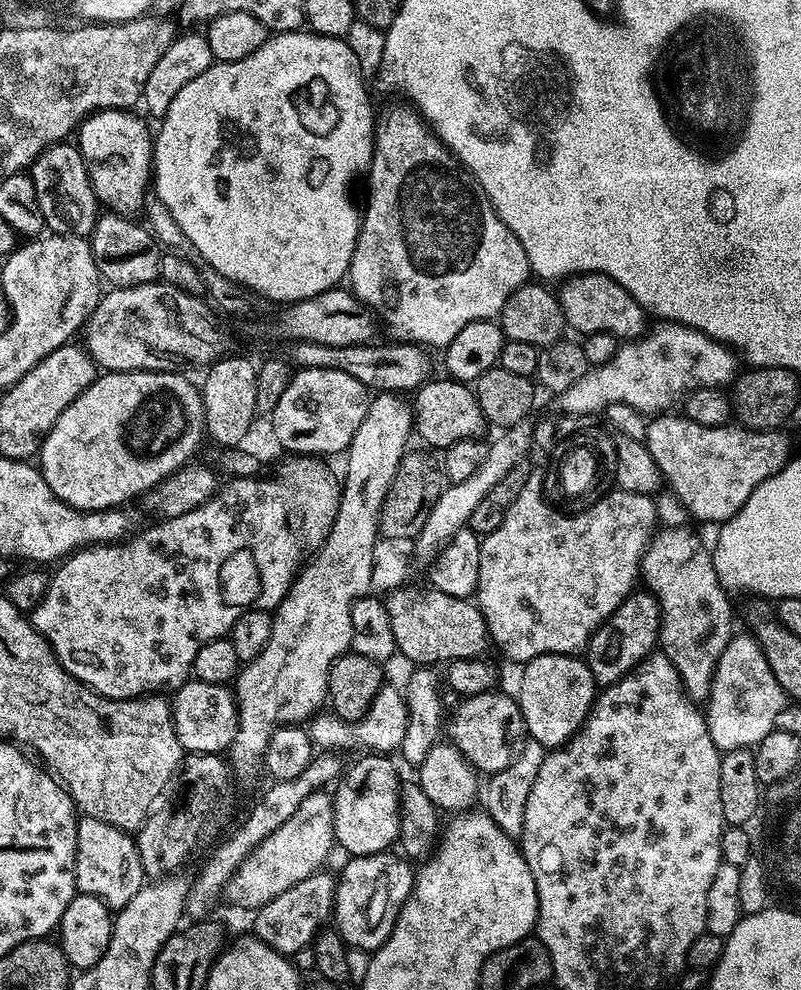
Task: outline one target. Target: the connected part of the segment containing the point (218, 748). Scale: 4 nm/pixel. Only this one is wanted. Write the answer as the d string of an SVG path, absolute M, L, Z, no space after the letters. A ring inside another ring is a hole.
M190 678L183 686L175 689L171 697L170 707L174 730L178 734L178 742L185 753L215 752L224 754L232 747L232 739L236 737L236 700L231 687L223 684L211 684Z

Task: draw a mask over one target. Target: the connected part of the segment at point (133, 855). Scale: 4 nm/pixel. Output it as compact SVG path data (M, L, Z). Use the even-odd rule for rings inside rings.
M84 816L76 826L76 891L98 898L110 910L119 910L146 883L135 839L98 818Z

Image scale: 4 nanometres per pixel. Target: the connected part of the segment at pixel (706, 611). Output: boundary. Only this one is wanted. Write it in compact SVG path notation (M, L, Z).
M670 526L659 530L649 541L640 560L640 580L649 595L656 599L660 608L659 649L670 658L680 674L684 689L696 702L705 701L712 688L712 674L716 662L734 635L732 629L732 606L727 589L721 587L714 570L711 549L704 546L698 535L684 526Z

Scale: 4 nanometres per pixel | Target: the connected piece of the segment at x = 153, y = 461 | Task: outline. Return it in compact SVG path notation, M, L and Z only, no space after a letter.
M176 370L167 372L104 372L97 375L96 381L86 390L82 390L82 394L78 394L78 398L74 398L74 402L70 402L70 406L66 406L66 410L62 410L58 422L54 422L54 426L48 431L48 435L44 437L44 442L38 449L38 467L44 476L44 481L48 483L50 490L54 490L58 499L66 502L72 508L79 508L81 512L116 510L124 506L120 504L134 499L136 495L137 499L141 494L151 491L161 481L167 480L169 474L185 467L193 459L192 455L195 454L200 439L205 439L206 436L204 401L201 389L197 385L195 388L186 377L179 376L180 374Z

